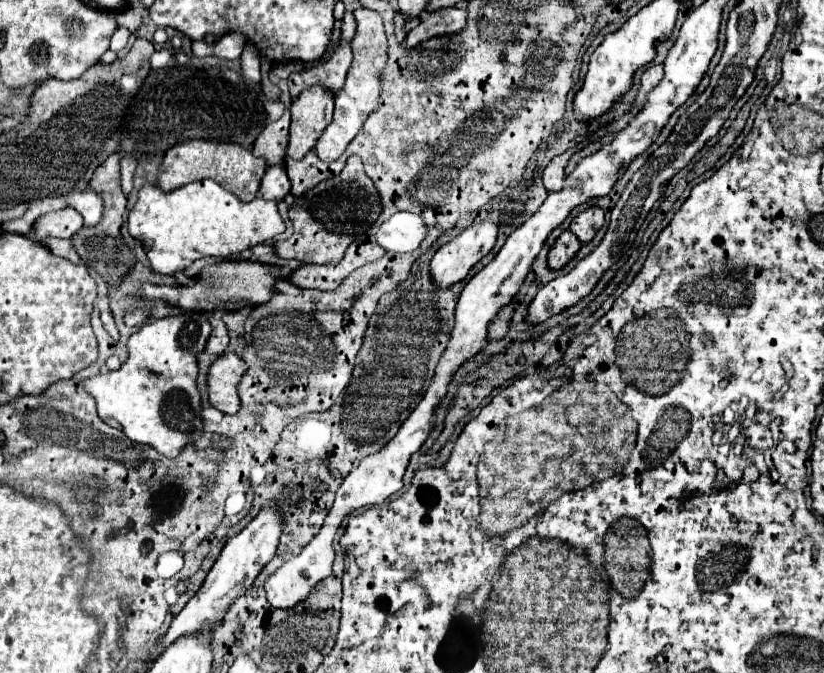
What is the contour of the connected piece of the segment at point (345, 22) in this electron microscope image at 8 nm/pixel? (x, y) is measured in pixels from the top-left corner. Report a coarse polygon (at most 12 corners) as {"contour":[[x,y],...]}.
{"contour":[[350,11],[342,19],[342,37],[352,39],[356,21]]}

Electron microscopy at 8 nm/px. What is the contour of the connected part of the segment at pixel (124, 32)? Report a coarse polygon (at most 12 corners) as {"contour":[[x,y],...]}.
{"contour":[[118,27],[110,39],[110,51],[126,47],[130,31]]}

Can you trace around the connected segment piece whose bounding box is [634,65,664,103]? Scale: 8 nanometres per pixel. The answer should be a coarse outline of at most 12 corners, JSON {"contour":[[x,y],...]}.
{"contour":[[648,65],[640,77],[638,97],[642,103],[646,93],[660,83],[662,65]]}

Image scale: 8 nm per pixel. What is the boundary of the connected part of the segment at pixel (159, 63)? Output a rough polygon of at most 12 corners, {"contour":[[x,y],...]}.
{"contour":[[156,51],[150,57],[150,69],[158,71],[168,65],[172,51]]}

